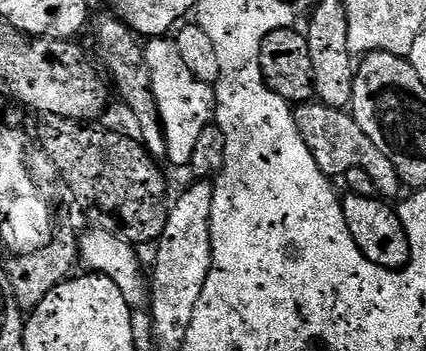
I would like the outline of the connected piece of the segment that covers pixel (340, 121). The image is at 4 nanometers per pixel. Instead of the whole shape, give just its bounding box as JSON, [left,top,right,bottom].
[295,103,401,199]

